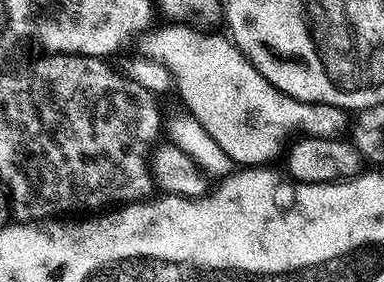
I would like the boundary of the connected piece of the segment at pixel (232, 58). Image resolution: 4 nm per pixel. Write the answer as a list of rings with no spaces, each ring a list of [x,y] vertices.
[[[168,22],[165,28],[153,26],[147,32],[141,32],[135,37],[136,48],[148,60],[161,64],[172,75],[176,83],[176,92],[180,95],[183,107],[198,121],[202,130],[226,150],[226,154],[236,166],[267,165],[278,152],[283,153],[286,145],[293,138],[322,138],[335,140],[345,135],[348,128],[349,113],[338,106],[329,104],[311,104],[298,98],[290,98],[282,90],[273,87],[258,74],[255,66],[246,59],[231,41],[218,40],[206,34],[187,28],[184,22]]]

